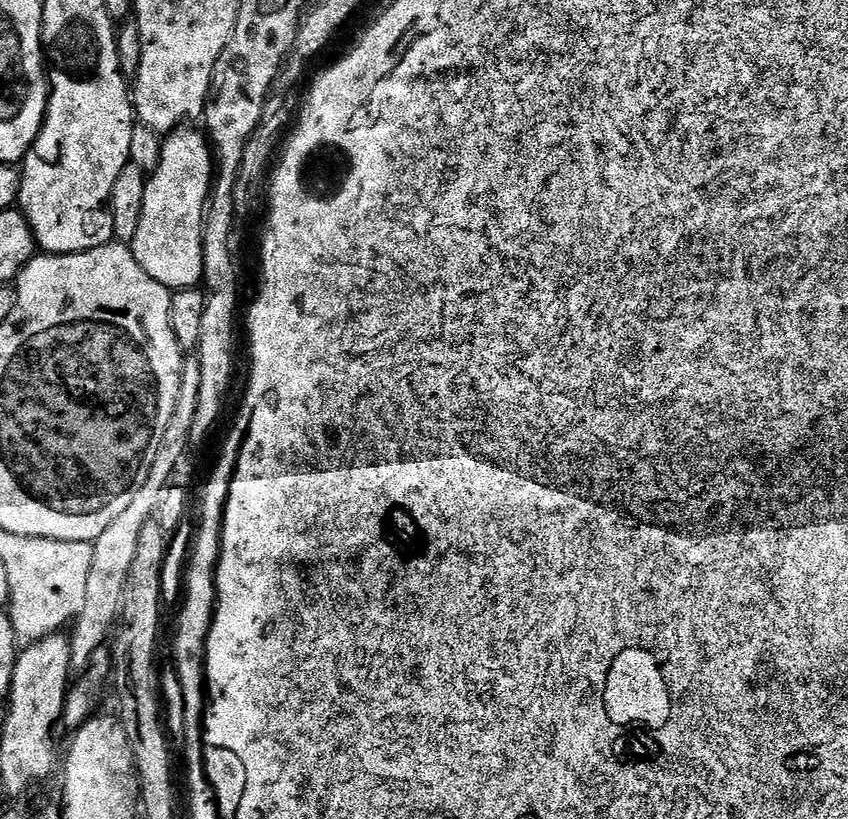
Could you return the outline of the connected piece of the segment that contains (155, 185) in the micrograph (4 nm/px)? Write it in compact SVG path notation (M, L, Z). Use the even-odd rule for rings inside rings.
M181 126L167 133L160 146L160 161L147 177L146 198L142 202L142 222L130 241L134 258L160 284L170 290L194 288L204 275L204 203L212 190L214 153L203 131Z

